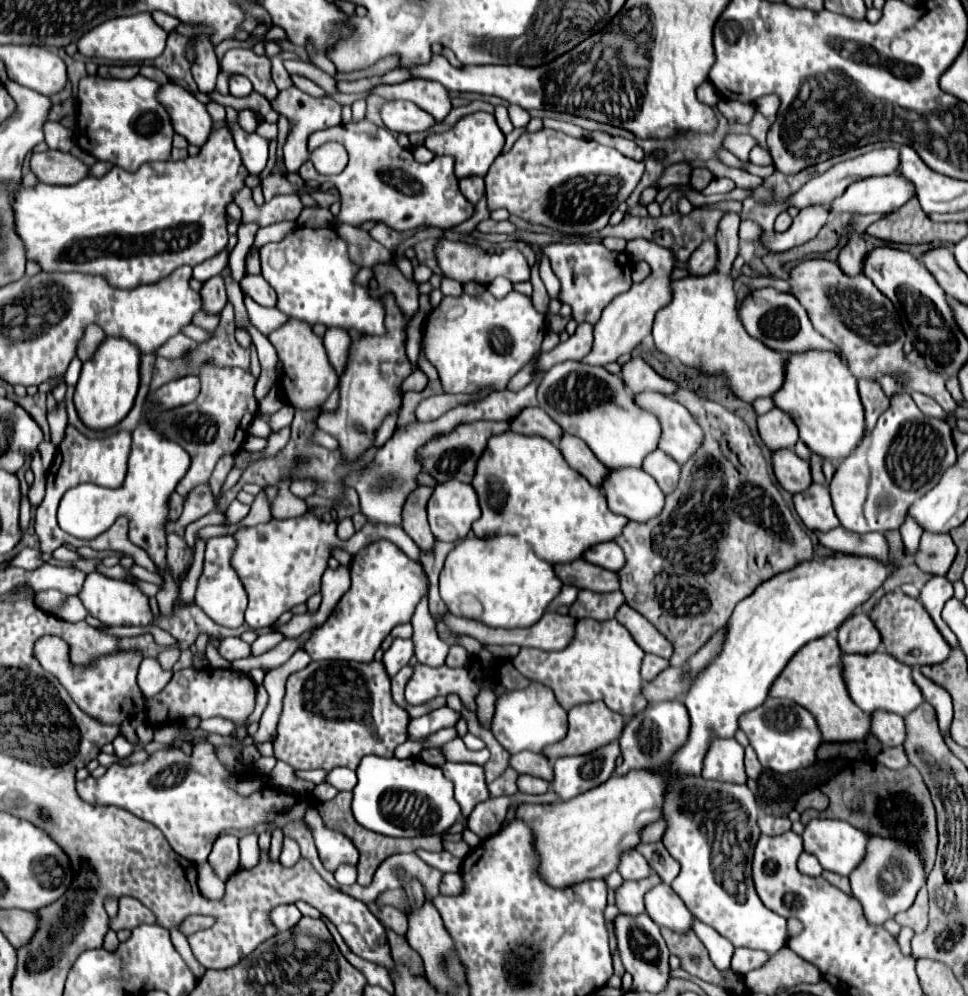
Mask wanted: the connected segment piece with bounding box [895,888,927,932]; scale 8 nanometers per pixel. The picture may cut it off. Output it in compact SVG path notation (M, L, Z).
M925 888L919 890L915 904L909 910L895 916L895 922L899 922L901 926L909 926L915 932L923 932L927 928L927 890Z

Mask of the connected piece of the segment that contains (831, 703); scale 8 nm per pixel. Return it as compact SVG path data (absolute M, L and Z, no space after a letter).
M827 634L825 638L817 638L805 644L781 676L771 686L773 698L791 698L797 704L803 704L817 720L821 734L827 742L857 742L865 740L871 734L871 714L863 712L849 696L847 684L843 680L843 652L837 644L835 634Z

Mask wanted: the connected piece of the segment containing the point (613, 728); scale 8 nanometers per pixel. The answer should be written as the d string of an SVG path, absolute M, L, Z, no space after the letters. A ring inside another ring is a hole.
M589 702L589 704L573 706L569 710L569 732L567 732L567 736L561 742L545 748L545 756L549 760L557 760L561 756L577 756L577 754L595 752L597 748L603 748L605 744L609 744L613 740L619 740L619 736L623 732L623 726L625 726L623 716L609 710L605 706L605 702Z

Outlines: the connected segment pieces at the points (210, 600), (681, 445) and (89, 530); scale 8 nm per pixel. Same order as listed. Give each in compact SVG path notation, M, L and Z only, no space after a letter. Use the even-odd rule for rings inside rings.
M232 535L219 536L219 538L209 538L207 540L207 550L205 550L205 568L203 568L203 576L199 580L197 586L197 606L217 624L227 626L227 628L237 628L243 624L243 612L247 608L247 596L245 596L245 588L237 576L237 572L233 572L231 566L231 556L233 556L233 548L237 546L235 538Z
M641 392L635 396L637 404L653 412L663 426L663 436L659 448L671 456L677 464L685 464L695 456L695 450L701 448L705 436L691 412L671 396L659 392Z
M187 376L179 380L171 380L155 392L149 392L143 416L133 430L133 446L129 456L129 470L125 484L121 488L109 489L91 483L79 484L67 490L59 504L59 526L67 534L75 538L95 538L105 532L119 516L129 518L129 540L143 548L159 570L167 572L169 564L165 558L165 530L163 524L167 520L167 500L175 490L177 482L187 474L191 466L191 456L185 448L177 446L177 442L167 440L155 428L153 414L161 410L173 410L185 404L191 404L201 392L201 380L197 376Z

